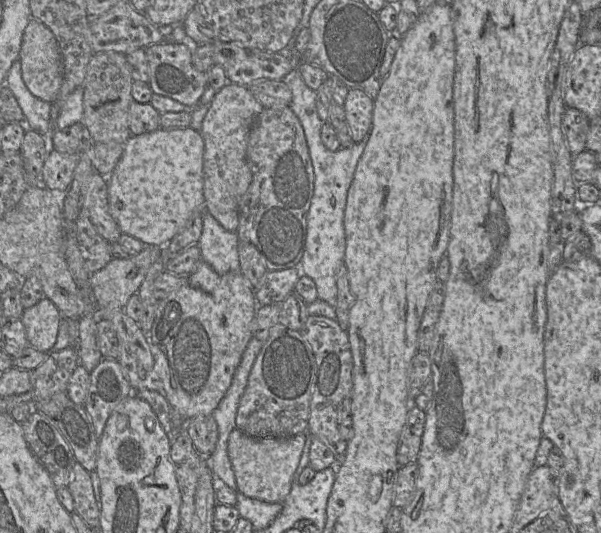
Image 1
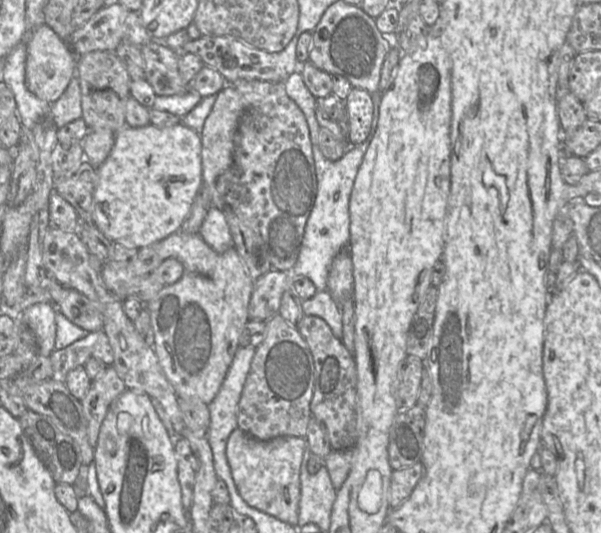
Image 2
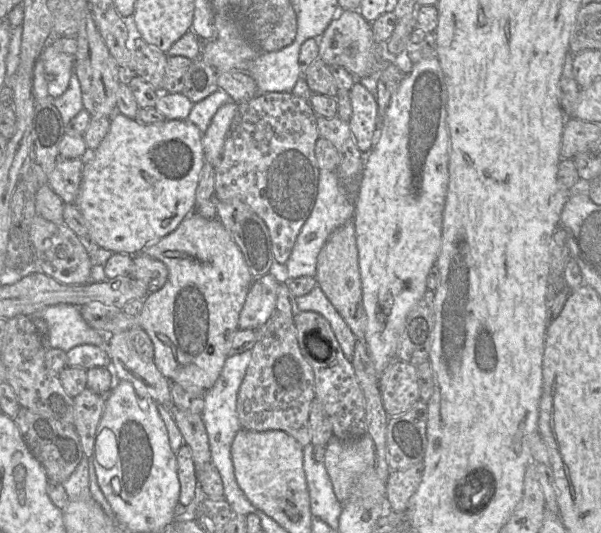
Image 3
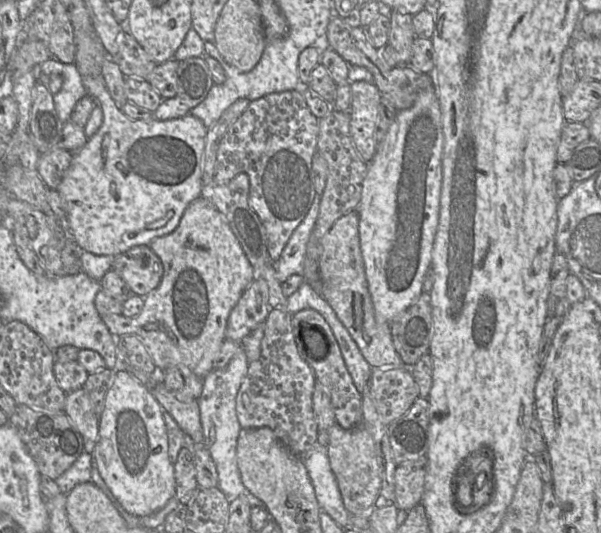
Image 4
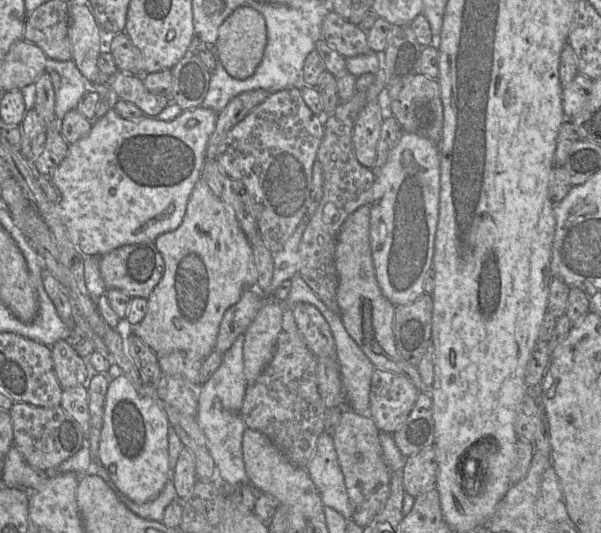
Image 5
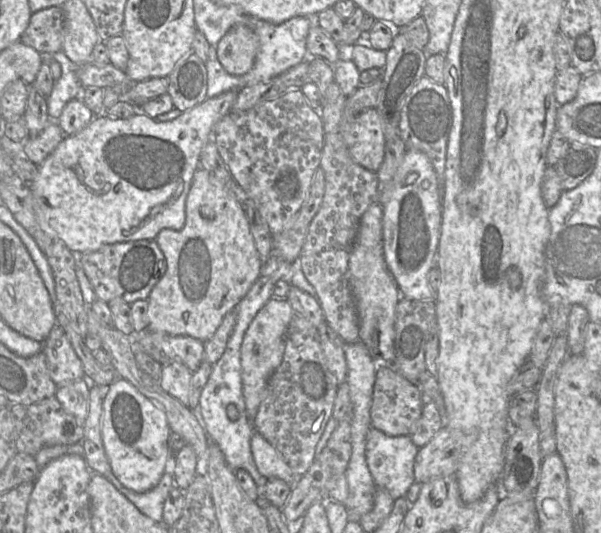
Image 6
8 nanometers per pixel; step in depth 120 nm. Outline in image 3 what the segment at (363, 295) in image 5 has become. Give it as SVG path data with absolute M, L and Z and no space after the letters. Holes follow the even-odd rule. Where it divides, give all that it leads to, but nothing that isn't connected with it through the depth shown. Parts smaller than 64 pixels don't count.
M349 220L328 237L317 258L315 279L358 340L364 341L367 315L363 306L355 223Z

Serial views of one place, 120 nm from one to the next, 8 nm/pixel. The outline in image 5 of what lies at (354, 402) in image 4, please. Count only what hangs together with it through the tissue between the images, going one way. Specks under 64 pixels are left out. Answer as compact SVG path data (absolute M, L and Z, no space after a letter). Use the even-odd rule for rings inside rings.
M299 302L292 308L294 320L315 357L336 358L336 344L328 322L312 304Z

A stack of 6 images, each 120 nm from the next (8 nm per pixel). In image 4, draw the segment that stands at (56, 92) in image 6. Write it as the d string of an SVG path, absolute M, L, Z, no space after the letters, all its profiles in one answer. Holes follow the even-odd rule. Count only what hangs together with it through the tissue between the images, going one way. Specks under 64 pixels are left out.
M56 58L40 64L38 75L60 74L62 88L53 95L55 109L63 123L71 120L72 111L77 102L86 95L86 88L75 63L62 63Z

